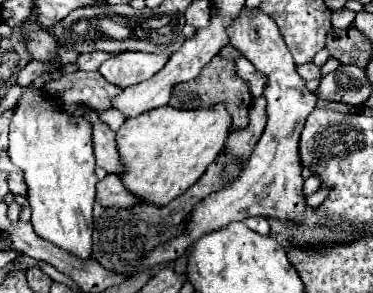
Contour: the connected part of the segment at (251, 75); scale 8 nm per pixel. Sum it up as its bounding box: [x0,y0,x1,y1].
[236,57,264,97]

